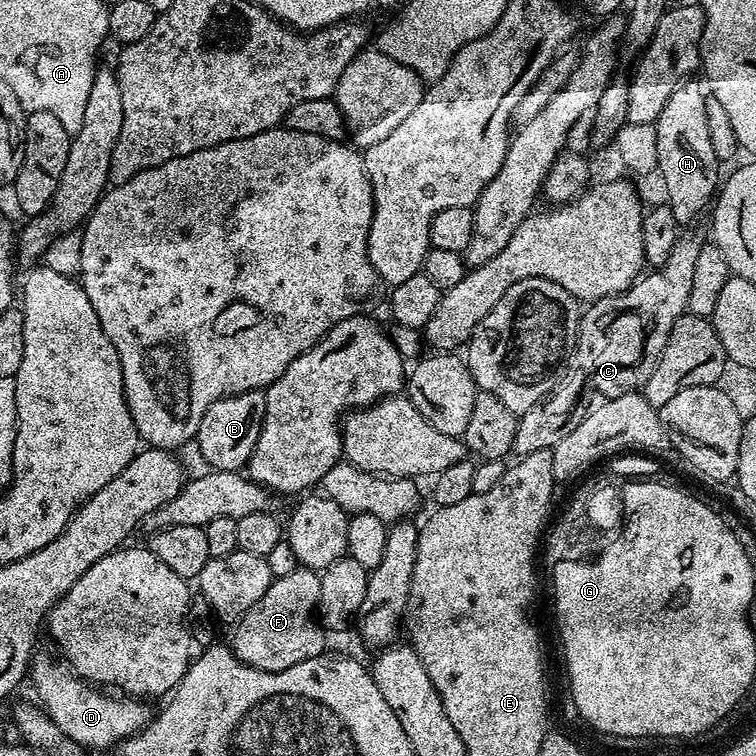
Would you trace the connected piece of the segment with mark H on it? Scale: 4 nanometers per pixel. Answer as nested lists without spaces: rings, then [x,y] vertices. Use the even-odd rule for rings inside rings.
[[[689,78],[670,94],[670,102],[662,106],[662,114],[656,119],[656,133],[658,134],[658,177],[664,183],[668,191],[666,202],[670,210],[674,210],[674,218],[678,218],[681,226],[692,226],[692,223],[700,215],[709,211],[714,197],[722,183],[722,172],[720,176],[721,161],[716,159],[714,146],[710,146],[710,129],[706,127],[706,102],[710,99],[705,85],[699,79]]]

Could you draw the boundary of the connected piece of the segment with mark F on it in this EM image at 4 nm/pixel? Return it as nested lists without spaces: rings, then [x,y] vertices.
[[[297,567],[294,574],[273,579],[270,590],[258,598],[258,602],[247,614],[236,621],[231,629],[232,652],[242,662],[267,672],[290,670],[306,658],[325,655],[325,629],[318,623],[320,602],[320,572],[311,568]]]

